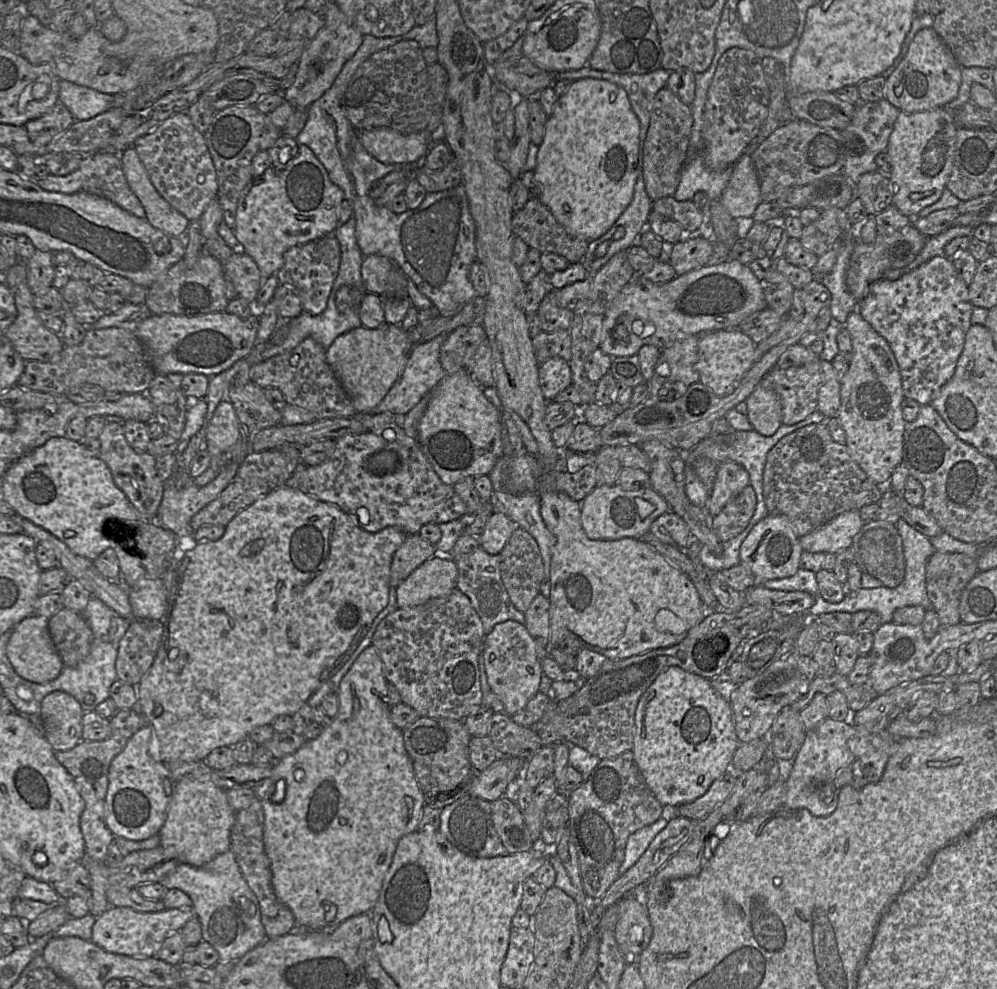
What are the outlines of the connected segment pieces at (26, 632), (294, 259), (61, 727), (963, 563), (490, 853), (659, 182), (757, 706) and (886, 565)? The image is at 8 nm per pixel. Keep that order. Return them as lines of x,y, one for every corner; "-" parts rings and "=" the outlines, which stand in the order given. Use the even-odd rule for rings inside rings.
37,614
24,618
13,628
6,646
6,655
16,673
34,683
46,683
55,679
64,667
51,638
48,619
=
334,235
299,244
289,248
283,255
284,263
276,276
281,285
291,286
296,290
303,312
310,315
321,314
328,303
334,281
341,262
341,249
=
54,691
43,698
39,724
55,752
70,750
83,740
83,715
79,702
65,691
=
935,551
929,558
926,565
926,591
942,626
962,623
959,614
960,598
966,585
978,572
976,560
965,554
=
469,793
441,809
438,830
455,848
468,856
492,858
509,854
493,826
491,802
=
667,87
659,90
653,101
643,154
645,188
652,201
673,197
687,160
692,125
691,107
684,104
=
792,651
769,665
762,673
739,684
729,699
739,744
768,739
777,715
785,706
790,706
807,693
816,675
817,664
813,658
=
883,520
864,523
853,537
851,549
854,553
854,563
860,571
879,580
883,587
895,588
904,580
905,558
902,539
896,525

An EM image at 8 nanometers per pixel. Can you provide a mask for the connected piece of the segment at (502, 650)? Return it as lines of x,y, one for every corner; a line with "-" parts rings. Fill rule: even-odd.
507,620
496,624
492,631
485,635
482,654
490,689
504,704
504,712
513,716
539,691
544,673
537,656
536,642
525,625

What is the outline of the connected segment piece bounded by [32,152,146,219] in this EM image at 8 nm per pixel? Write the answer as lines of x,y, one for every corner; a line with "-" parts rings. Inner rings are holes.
98,152
93,155
83,156
79,168
71,174
66,176
49,175
44,180
37,181
33,179
32,181
38,184
43,190
49,192
94,194
110,200
138,218
146,218
146,212
142,203
129,187
118,154

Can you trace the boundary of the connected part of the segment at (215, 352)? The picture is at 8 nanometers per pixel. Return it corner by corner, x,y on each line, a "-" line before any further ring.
260,310
258,314
251,314
247,318
226,311
194,316
162,314
151,315
143,320
135,334
145,345
157,374
197,373
212,377
252,353
259,324

